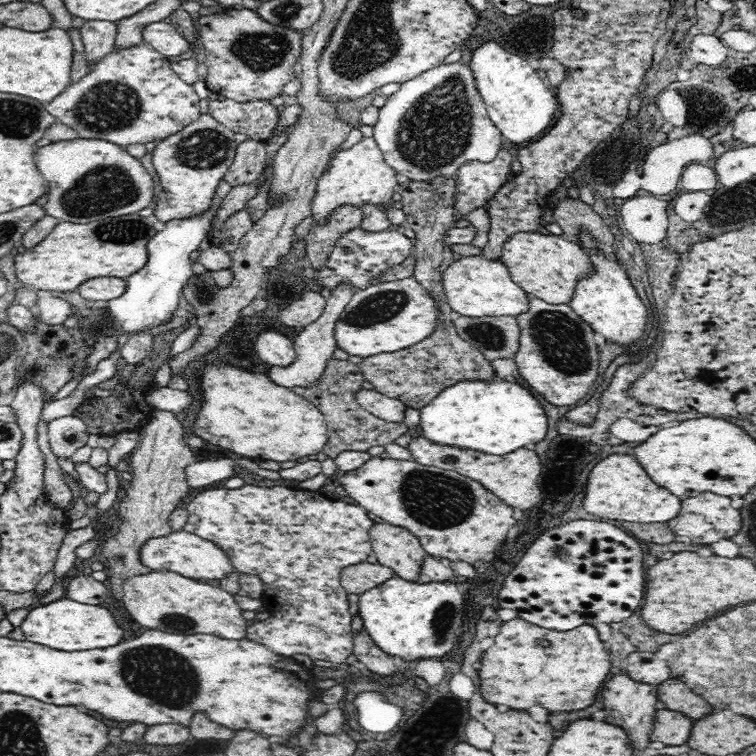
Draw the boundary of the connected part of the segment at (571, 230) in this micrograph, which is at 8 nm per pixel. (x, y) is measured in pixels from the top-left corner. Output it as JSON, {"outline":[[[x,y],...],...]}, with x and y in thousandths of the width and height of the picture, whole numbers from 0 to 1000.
{"outline":[[[754,261],[741,263],[738,272],[733,275],[731,290],[745,303],[746,315],[759,323],[769,323],[766,304],[778,303],[782,312],[788,316],[788,321],[794,324],[794,331],[804,337],[813,333],[811,312],[800,291],[791,286],[784,275],[772,269],[770,263],[754,263]]]}

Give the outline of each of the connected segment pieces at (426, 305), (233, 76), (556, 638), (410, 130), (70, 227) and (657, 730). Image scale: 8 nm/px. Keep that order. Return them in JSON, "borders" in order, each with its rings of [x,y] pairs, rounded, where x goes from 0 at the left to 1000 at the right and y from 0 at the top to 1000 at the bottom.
{"borders":[[[[545,365],[471,385],[444,426],[440,444],[447,460],[480,475],[497,467],[524,466],[561,450],[575,435],[578,423],[578,401]]],[[[320,11],[265,21],[262,32],[276,119],[317,136],[357,132],[372,124],[386,104],[386,87],[397,77],[402,42],[357,30],[341,20],[341,15]]],[[[685,816],[664,828],[653,857],[638,870],[635,915],[643,929],[669,931],[680,939],[696,939],[712,931],[728,942],[757,942],[788,926],[810,878],[786,827],[771,825],[751,836],[733,836]]],[[[608,81],[583,85],[533,108],[526,120],[511,128],[493,165],[493,180],[508,213],[522,222],[524,230],[552,241],[571,241],[574,235],[603,235],[608,218],[620,212],[649,213],[664,196],[664,176],[656,168],[631,120],[620,86]]],[[[168,283],[116,296],[79,294],[63,312],[45,328],[19,340],[20,361],[25,377],[52,384],[93,386],[122,368],[168,365],[183,360],[196,345],[196,317],[206,303],[196,288],[185,283]]],[[[870,939],[865,963],[860,968],[862,981],[874,981],[880,987],[899,987],[911,979],[917,955],[899,942],[892,939]]]]}

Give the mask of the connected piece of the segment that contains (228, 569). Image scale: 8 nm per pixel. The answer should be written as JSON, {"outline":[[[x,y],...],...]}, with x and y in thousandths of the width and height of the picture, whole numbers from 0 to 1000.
{"outline":[[[228,702],[220,709],[198,710],[190,716],[184,725],[184,737],[190,749],[201,755],[222,753],[222,755],[237,757],[261,769],[291,767],[312,755],[298,733],[287,720],[278,714],[270,714],[261,706],[239,702]]]}

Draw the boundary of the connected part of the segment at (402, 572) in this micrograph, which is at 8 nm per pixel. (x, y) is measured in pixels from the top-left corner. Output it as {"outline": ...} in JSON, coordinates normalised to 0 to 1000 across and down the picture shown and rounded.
{"outline":[[[496,687],[488,708],[500,745],[513,747],[534,767],[552,767],[563,731],[545,702]]]}

